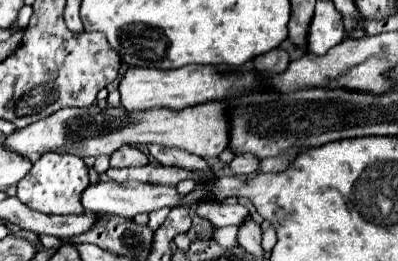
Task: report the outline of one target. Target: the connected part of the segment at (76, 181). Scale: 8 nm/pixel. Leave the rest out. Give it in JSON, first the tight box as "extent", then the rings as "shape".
{"extent":[17,154,89,216],"shape":[[[43,154],[39,158],[31,172],[17,184],[17,198],[25,206],[39,210],[43,214],[59,214],[59,216],[69,216],[69,214],[83,214],[81,206],[81,192],[89,186],[89,174],[87,166],[81,158],[71,156],[71,154]]]}

